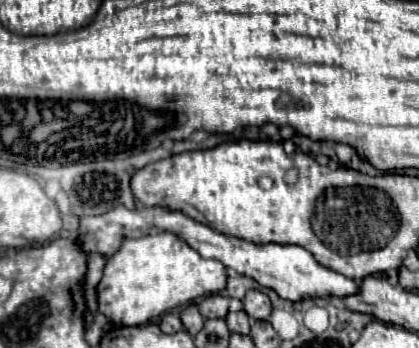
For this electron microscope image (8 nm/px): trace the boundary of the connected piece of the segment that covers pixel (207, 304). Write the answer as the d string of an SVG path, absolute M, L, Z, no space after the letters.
M208 295L200 305L200 315L204 319L214 319L214 317L224 317L228 313L228 299L222 295Z

